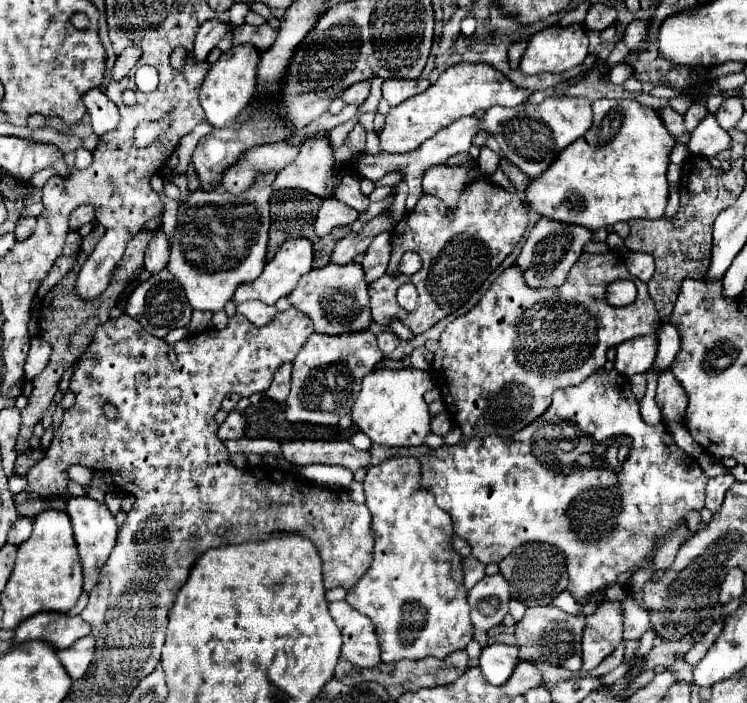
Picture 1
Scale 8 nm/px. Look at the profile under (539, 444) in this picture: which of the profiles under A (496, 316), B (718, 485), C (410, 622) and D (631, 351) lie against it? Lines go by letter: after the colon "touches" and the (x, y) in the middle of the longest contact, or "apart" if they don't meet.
A: touches (537, 417)
B: touches (705, 492)
C: touches (435, 497)
D: touches (620, 374)

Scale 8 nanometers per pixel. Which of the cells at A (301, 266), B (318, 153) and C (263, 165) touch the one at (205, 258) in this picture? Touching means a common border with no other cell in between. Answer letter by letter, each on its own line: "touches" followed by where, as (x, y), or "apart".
A: touches (249, 281)
B: touches (271, 183)
C: touches (248, 188)

